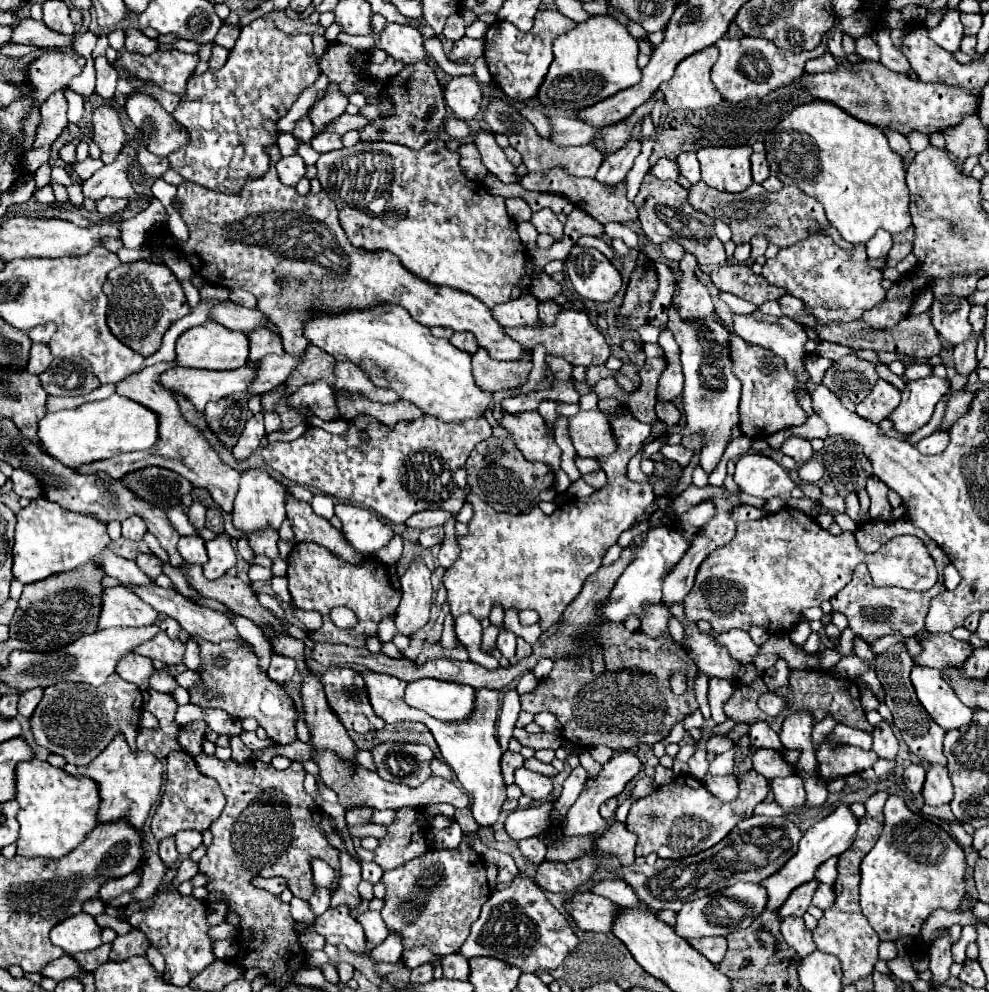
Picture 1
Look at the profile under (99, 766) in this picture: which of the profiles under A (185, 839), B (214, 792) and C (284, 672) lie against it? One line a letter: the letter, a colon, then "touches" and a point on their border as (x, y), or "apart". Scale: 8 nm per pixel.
A: apart
B: touches (163, 768)
C: apart

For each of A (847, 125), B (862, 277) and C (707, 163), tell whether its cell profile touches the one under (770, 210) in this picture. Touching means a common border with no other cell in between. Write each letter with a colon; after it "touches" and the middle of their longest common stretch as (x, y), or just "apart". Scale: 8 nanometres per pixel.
A: touches (811, 198)
B: touches (801, 239)
C: touches (725, 191)

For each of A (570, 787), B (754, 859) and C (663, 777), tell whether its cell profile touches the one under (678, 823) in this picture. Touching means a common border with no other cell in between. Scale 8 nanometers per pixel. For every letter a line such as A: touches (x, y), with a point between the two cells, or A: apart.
A: apart
B: touches (709, 847)
C: touches (669, 783)

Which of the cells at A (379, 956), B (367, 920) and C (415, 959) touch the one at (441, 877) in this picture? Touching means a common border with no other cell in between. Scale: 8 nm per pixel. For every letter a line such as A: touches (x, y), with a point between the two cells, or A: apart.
A: touches (400, 935)
B: touches (384, 921)
C: touches (422, 945)

